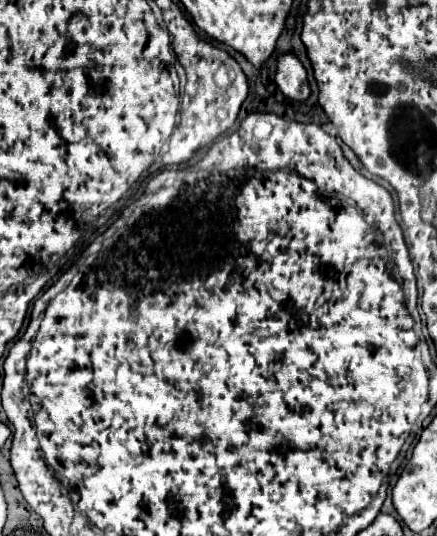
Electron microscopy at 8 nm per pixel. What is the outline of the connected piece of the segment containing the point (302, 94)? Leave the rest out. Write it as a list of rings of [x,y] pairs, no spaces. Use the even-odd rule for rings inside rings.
[[[282,54],[278,58],[276,84],[282,90],[282,94],[292,100],[306,100],[310,96],[306,70],[294,54]]]

